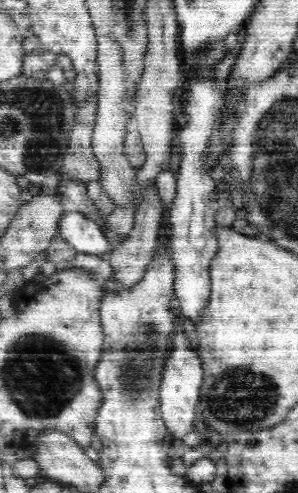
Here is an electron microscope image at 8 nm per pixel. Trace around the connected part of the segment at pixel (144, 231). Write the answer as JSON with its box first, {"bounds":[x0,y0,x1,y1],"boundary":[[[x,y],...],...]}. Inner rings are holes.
{"bounds":[108,193,161,290],"boundary":[[[156,193],[148,196],[148,202],[139,206],[136,213],[136,224],[134,224],[134,230],[126,236],[117,248],[114,248],[110,254],[108,254],[108,262],[112,267],[112,280],[116,280],[118,284],[122,284],[124,289],[132,290],[136,288],[145,279],[147,270],[154,256],[154,250],[156,250],[156,240],[159,238],[159,227],[161,226],[161,214],[160,214],[160,200]]]}

